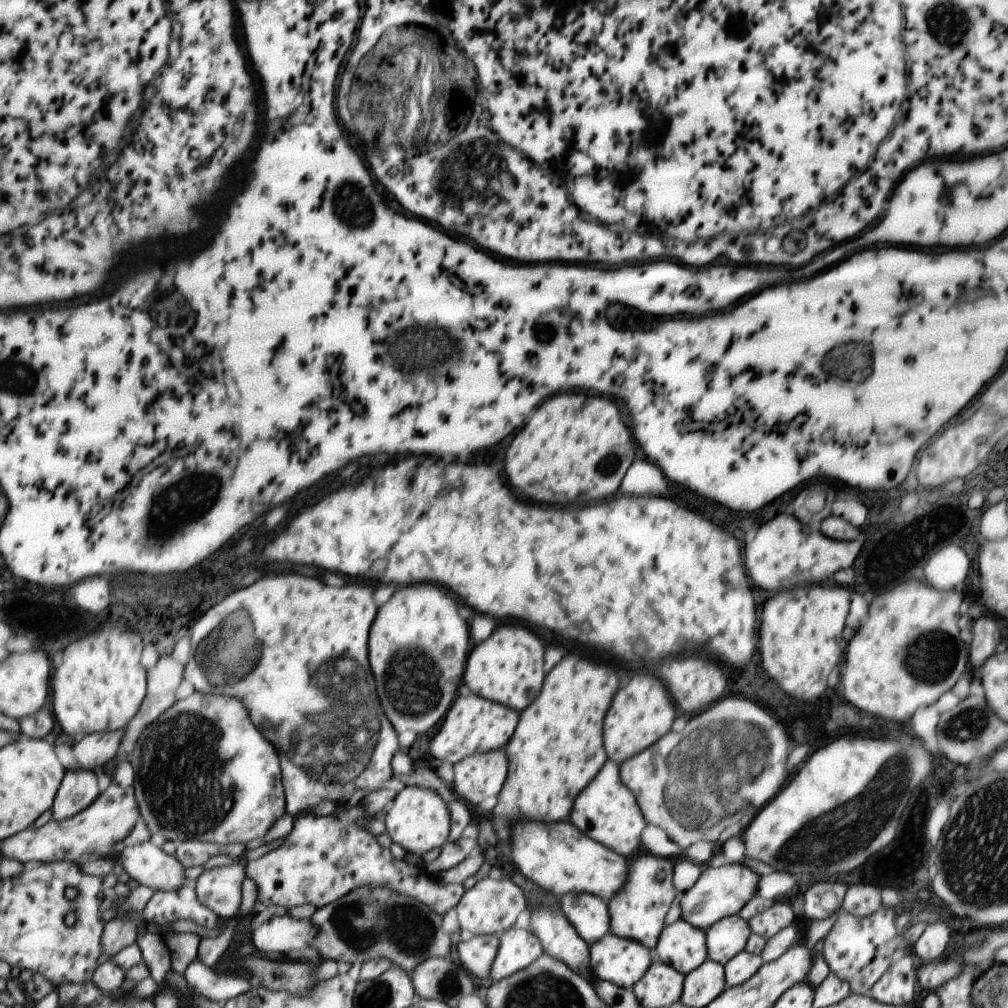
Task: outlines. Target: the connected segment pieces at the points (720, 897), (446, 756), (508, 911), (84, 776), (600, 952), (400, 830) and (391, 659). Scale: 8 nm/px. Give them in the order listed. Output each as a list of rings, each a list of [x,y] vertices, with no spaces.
[[[708,864],[695,884],[679,896],[680,918],[697,928],[709,928],[720,918],[737,915],[745,903],[749,902],[749,898],[755,894],[757,882],[759,882],[759,876],[745,866],[718,865],[715,867]]]
[[[467,694],[453,704],[453,712],[445,716],[445,724],[441,724],[436,734],[429,742],[429,754],[433,756],[432,762],[448,762],[453,764],[465,757],[493,750],[499,750],[507,744],[507,740],[513,734],[517,722],[517,714],[501,704],[493,704],[485,697],[476,694]]]
[[[489,877],[477,881],[473,887],[465,891],[455,906],[457,922],[460,930],[469,930],[474,935],[498,935],[511,928],[525,908],[525,900],[521,890],[507,878],[494,880]]]
[[[83,768],[67,770],[52,806],[52,819],[67,820],[83,812],[100,794],[99,778],[95,771]]]
[[[607,934],[593,942],[591,949],[592,972],[599,980],[619,988],[631,989],[644,976],[649,966],[649,952],[645,944]]]
[[[405,786],[393,797],[384,814],[384,831],[391,842],[399,844],[405,852],[418,854],[420,857],[431,848],[441,846],[447,840],[449,816],[447,808],[439,795],[429,788]]]
[[[431,584],[399,588],[379,607],[369,628],[367,656],[377,676],[377,696],[396,734],[405,730],[421,734],[437,724],[461,682],[467,650],[467,626],[457,616],[455,600],[441,588]]]

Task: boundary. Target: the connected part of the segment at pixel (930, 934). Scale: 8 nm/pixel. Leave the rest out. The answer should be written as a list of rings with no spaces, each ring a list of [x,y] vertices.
[[[928,924],[909,949],[923,963],[945,957],[949,931],[941,924]]]

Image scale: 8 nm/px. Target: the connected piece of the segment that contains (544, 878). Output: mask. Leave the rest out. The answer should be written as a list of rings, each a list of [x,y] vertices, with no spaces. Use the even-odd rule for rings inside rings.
[[[569,822],[525,824],[525,828],[517,828],[517,840],[513,840],[511,858],[525,878],[549,890],[553,895],[587,892],[607,903],[613,894],[617,894],[623,888],[629,862],[591,838],[583,836]]]

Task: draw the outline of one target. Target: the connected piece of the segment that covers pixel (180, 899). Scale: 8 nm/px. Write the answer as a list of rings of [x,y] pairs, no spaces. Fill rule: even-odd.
[[[197,879],[187,880],[177,891],[156,891],[142,912],[146,922],[157,922],[164,928],[161,934],[170,931],[171,926],[179,920],[192,920],[199,926],[219,928],[223,920],[213,909],[201,904],[196,886]]]

